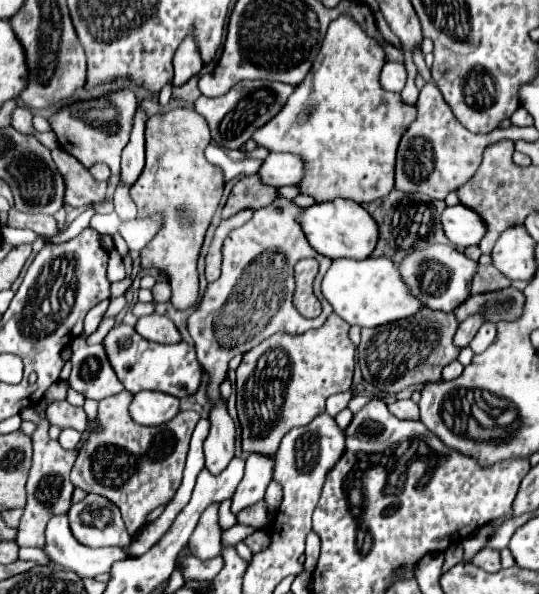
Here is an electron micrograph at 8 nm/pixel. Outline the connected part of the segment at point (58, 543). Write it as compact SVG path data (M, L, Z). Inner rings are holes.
M56 515L50 519L46 527L44 553L54 565L64 567L66 571L74 571L80 577L96 577L100 573L108 573L114 561L126 557L120 547L90 549L80 545L68 527L66 515Z

